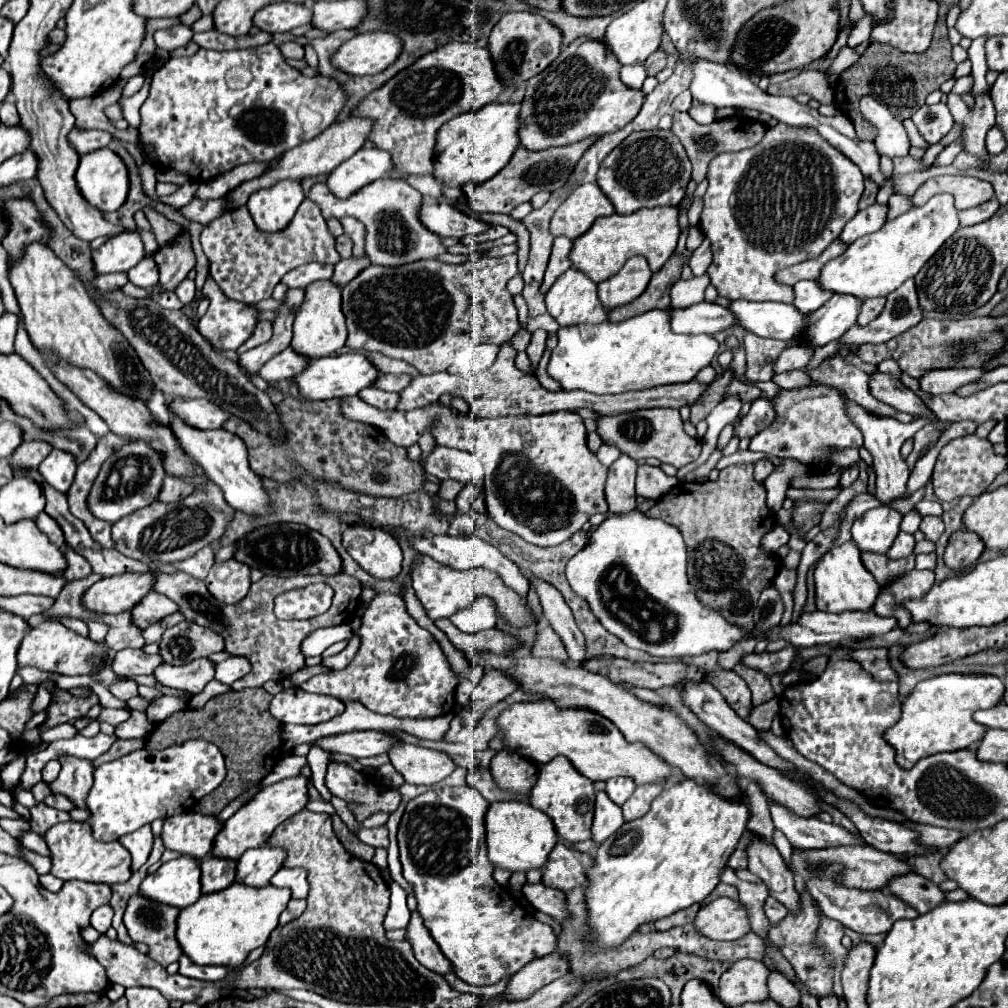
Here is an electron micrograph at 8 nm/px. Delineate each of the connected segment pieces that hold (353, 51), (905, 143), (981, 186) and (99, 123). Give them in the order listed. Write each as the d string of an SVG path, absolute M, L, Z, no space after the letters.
M367 32L357 34L349 42L345 42L335 54L333 64L339 70L345 70L355 76L379 74L387 66L391 66L399 54L403 52L403 40L393 32Z
M863 96L861 98L861 114L877 130L873 144L875 144L879 156L889 156L889 158L907 156L909 146L911 146L907 132L905 132L903 124L899 120L895 120L891 116L891 112L887 112L887 108L883 108L871 96Z
M939 176L927 180L915 194L913 204L923 206L931 196L939 192L949 192L955 196L955 208L967 210L979 206L995 196L995 190L989 182L973 176Z
M127 78L125 80L119 80L113 88L101 92L101 94L95 94L91 98L75 98L69 102L69 108L73 112L73 116L77 118L77 124L81 130L89 128L99 128L99 130L107 130L113 136L137 145L138 141L138 130L134 127L128 127L125 131L118 130L113 126L113 122L105 116L105 108L115 104L121 96L121 90L125 88L127 84Z

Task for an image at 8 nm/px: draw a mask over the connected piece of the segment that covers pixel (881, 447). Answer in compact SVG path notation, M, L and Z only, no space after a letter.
M845 398L845 412L847 416L853 420L853 424L863 432L863 440L865 440L865 448L869 450L869 454L873 456L873 470L877 474L877 496L883 504L891 502L893 498L903 498L905 496L905 484L907 484L907 478L909 478L909 468L905 464L905 460L899 456L899 448L901 444L911 438L919 428L923 428L927 424L927 420L923 418L917 418L913 420L911 424L903 424L895 418L889 418L889 416L877 416L877 414L871 414L869 410L865 410L861 404L857 404L855 400L851 398Z

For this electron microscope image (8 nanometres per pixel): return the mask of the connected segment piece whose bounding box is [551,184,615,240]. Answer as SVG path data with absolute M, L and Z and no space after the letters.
M581 184L551 218L551 234L575 240L591 228L595 218L611 216L613 212L613 204L599 192L597 184Z

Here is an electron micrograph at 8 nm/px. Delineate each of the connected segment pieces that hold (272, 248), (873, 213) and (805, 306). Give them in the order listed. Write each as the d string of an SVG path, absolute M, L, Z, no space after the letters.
M303 200L293 220L279 232L259 230L247 206L229 210L205 226L201 232L201 246L209 258L209 272L225 296L247 304L271 298L273 288L291 268L309 262L337 264L341 260L335 252L335 238L329 234L319 206L315 206L311 200Z
M879 202L867 206L865 210L859 210L859 212L845 224L845 228L843 228L843 232L841 232L839 238L841 238L845 244L851 244L851 242L855 242L857 238L861 238L861 236L865 236L865 234L877 232L877 230L885 224L887 212L889 212L889 206L887 206L887 204L879 204Z
M801 280L793 288L795 288L795 302L793 304L801 312L813 312L813 310L821 308L833 296L833 292L823 290L817 280Z

